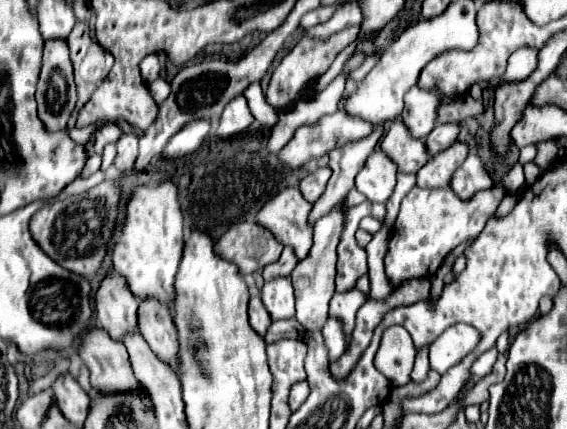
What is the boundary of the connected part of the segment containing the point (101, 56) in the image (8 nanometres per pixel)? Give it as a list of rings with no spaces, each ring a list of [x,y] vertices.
[[[77,20],[67,42],[71,48],[71,60],[73,60],[73,68],[75,68],[78,93],[77,104],[67,122],[67,128],[71,129],[75,127],[82,106],[91,98],[91,94],[97,90],[97,86],[107,78],[107,74],[113,66],[113,56],[93,40],[89,26],[83,20]]]

